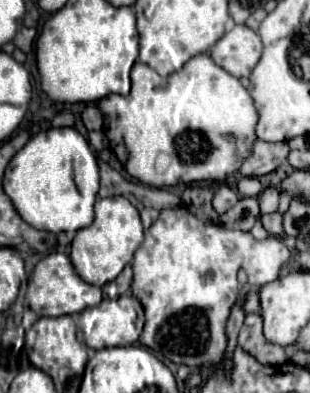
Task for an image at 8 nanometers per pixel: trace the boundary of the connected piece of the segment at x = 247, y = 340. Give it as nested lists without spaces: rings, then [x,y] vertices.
[[[249,313],[239,333],[239,347],[243,347],[249,355],[253,355],[261,365],[281,365],[285,363],[287,351],[279,345],[273,345],[263,335],[261,315]]]

